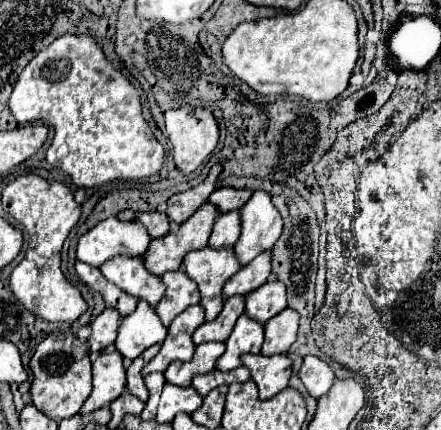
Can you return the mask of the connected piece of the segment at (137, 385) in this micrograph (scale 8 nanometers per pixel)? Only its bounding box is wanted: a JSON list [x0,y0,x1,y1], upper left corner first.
[126,345,160,403]

